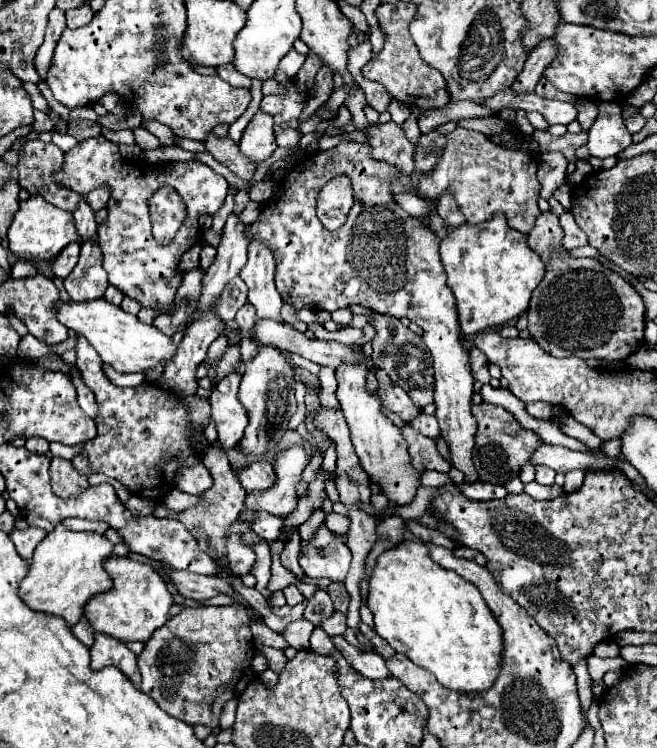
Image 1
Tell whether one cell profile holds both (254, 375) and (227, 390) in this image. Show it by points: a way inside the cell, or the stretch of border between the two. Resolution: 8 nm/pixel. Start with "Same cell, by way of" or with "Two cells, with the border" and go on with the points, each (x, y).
Two cells, with the border (238, 445), (249, 424), (246, 409), (241, 405), (241, 401), (238, 398), (242, 369)

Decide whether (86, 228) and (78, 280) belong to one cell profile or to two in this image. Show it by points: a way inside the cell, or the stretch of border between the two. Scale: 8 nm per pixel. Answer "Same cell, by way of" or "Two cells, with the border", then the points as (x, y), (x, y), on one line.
Two cells, with the border (80, 242), (97, 239)

